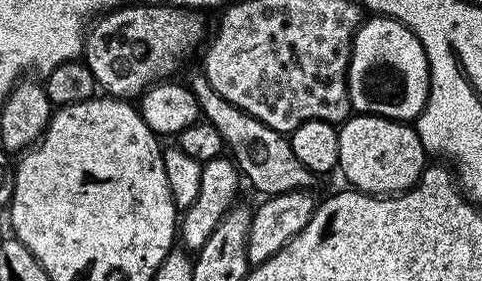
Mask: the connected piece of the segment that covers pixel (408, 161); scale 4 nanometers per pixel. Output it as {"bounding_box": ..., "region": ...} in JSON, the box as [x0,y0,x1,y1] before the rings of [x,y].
{"bounding_box":[338,114,429,192],"region":[[[359,114],[356,118],[348,120],[344,126],[338,127],[339,156],[338,169],[343,169],[343,174],[348,178],[350,185],[362,188],[367,192],[387,192],[390,186],[395,188],[410,188],[419,181],[425,167],[429,162],[428,151],[423,149],[423,141],[419,138],[419,131],[414,125],[406,126],[398,117],[382,118],[379,114]]]}

